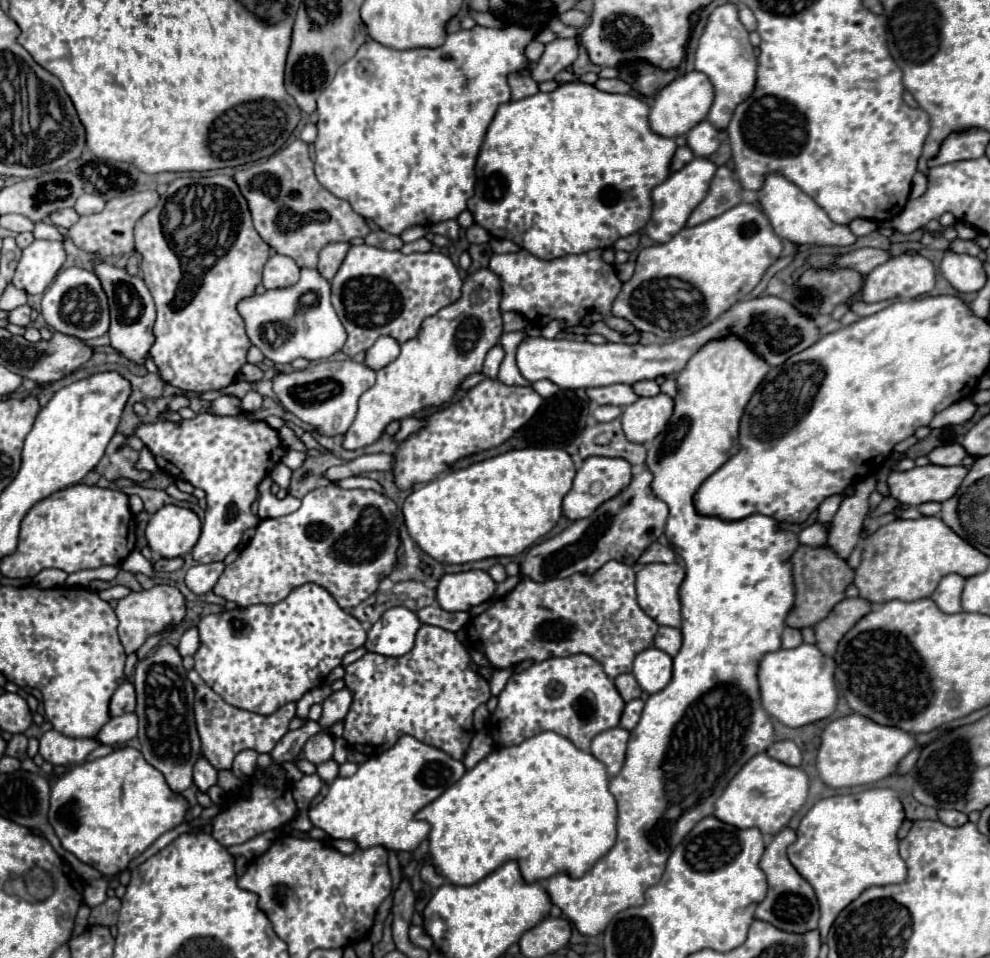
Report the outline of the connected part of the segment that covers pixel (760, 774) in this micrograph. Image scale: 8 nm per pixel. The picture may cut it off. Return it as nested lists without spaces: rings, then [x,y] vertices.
[[[767,753],[755,755],[743,769],[733,777],[723,795],[715,803],[715,817],[737,829],[757,827],[761,833],[777,835],[791,817],[801,809],[809,795],[809,777],[801,767],[785,765]]]

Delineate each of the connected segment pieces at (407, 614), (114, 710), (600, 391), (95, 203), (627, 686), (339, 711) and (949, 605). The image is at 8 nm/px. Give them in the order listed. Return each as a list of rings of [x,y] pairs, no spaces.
[[[391,607],[377,621],[365,643],[367,651],[383,653],[387,657],[401,657],[413,649],[415,633],[421,627],[421,621],[411,609]]]
[[[125,681],[111,697],[111,715],[115,717],[129,711],[135,711],[135,689],[133,689],[133,683]]]
[[[607,385],[607,387],[595,387],[587,391],[589,399],[597,405],[617,405],[625,407],[635,403],[639,397],[629,385]]]
[[[83,193],[83,195],[77,199],[77,205],[73,205],[73,209],[75,209],[79,215],[99,213],[103,207],[105,207],[105,201],[103,201],[101,197],[89,195],[89,193]]]
[[[625,673],[625,675],[619,675],[617,679],[615,679],[615,687],[617,687],[617,691],[621,693],[621,697],[623,697],[623,701],[627,703],[627,701],[631,701],[631,699],[637,699],[637,697],[641,697],[641,685],[637,683],[637,679],[631,675],[631,673]]]
[[[345,687],[341,691],[335,691],[331,693],[323,703],[323,713],[321,713],[321,719],[319,719],[319,725],[323,729],[329,729],[333,723],[337,721],[343,721],[349,707],[351,707],[351,691]]]
[[[947,575],[941,579],[937,589],[933,591],[931,599],[943,613],[959,613],[961,611],[961,593],[963,593],[965,579],[961,575]]]

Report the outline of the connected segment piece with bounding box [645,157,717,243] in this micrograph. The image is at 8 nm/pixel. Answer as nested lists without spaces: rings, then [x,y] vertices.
[[[695,157],[683,169],[671,173],[667,181],[657,185],[651,193],[651,197],[653,197],[653,215],[651,215],[651,221],[645,227],[645,233],[657,243],[665,243],[665,241],[669,241],[669,237],[673,237],[673,233],[679,233],[685,227],[691,211],[707,195],[707,189],[709,189],[709,183],[711,183],[715,171],[717,171],[717,165],[711,159]]]

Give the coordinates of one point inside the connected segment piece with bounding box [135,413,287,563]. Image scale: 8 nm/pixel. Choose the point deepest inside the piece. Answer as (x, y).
(227, 456)

